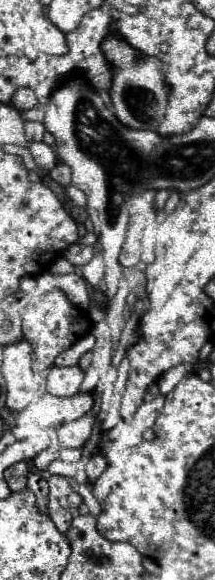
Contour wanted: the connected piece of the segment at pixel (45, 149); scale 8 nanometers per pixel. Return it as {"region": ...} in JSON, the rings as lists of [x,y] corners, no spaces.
{"region":[[[30,143],[28,147],[30,147],[30,151],[34,155],[34,161],[36,161],[36,165],[40,169],[50,171],[52,167],[56,167],[56,153],[54,153],[54,149],[50,145],[46,145],[46,143]]]}

